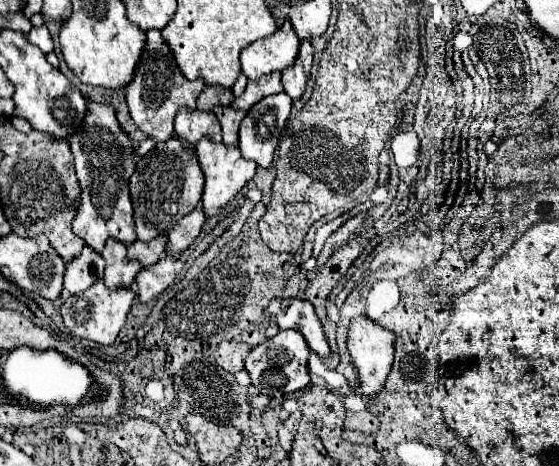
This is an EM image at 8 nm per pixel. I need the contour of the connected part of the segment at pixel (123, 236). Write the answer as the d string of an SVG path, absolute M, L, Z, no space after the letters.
M89 100L83 124L77 128L75 134L69 136L69 144L81 184L81 206L77 206L73 232L97 252L103 250L109 236L117 238L123 244L131 244L137 236L133 230L129 178L139 156L135 152L135 142L125 130L121 130L115 108L111 104L99 104Z

